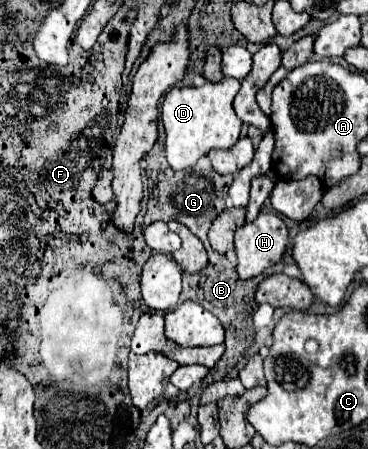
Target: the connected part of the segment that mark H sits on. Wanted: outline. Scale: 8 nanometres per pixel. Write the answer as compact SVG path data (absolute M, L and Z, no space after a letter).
M260 213L254 223L246 223L236 233L240 279L258 277L264 269L282 261L288 247L288 227L272 213Z

